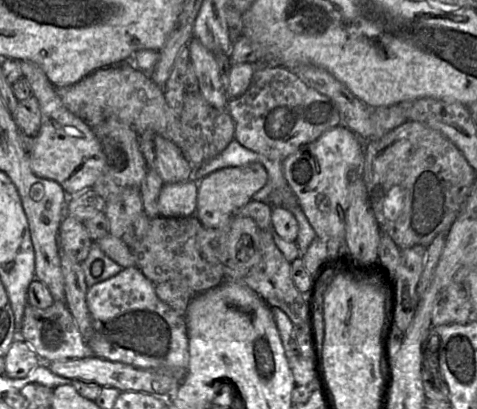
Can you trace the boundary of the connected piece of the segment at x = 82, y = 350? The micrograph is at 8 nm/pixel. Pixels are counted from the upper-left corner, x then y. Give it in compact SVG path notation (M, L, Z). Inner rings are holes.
M55 300L46 309L36 309L27 304L21 322L20 333L22 340L35 351L42 361L46 361L47 363L56 360L92 356L92 351L88 347L72 314L65 303L61 301Z

